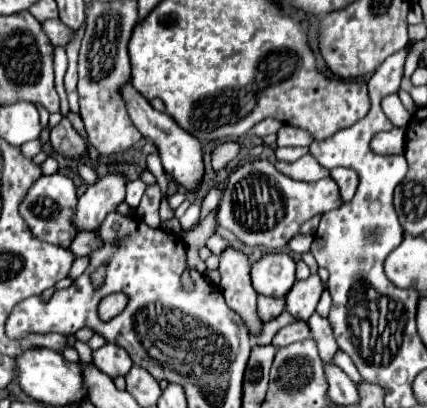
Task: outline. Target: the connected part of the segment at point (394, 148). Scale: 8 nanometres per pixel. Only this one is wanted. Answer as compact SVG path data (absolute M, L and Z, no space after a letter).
M392 128L390 132L378 132L370 143L372 151L382 155L404 154L406 136L402 128Z

